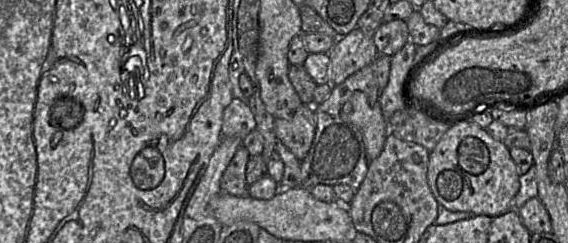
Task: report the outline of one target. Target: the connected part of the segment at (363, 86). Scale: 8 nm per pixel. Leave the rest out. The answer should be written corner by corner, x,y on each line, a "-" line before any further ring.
370,65
363,67
344,82
334,86
325,101
313,105
316,129
311,147
303,160
300,161
300,185
296,188
309,189
318,184
345,184
357,190
368,171
368,160
360,131
352,123
341,118
343,104
355,91
366,94
371,106
377,104
379,88

